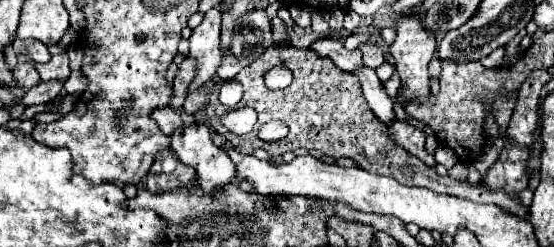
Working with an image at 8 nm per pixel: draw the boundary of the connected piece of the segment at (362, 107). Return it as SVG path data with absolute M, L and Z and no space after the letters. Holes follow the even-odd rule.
M271 47L257 61L253 61L249 67L241 69L239 75L235 77L235 81L239 81L245 89L245 95L237 107L253 107L259 113L257 127L267 123L267 121L273 121L273 119L285 121L289 125L289 135L281 141L275 141L275 143L261 141L257 137L257 127L247 135L235 135L227 129L217 129L221 135L227 137L227 141L235 149L239 149L247 155L251 155L255 149L265 149L271 157L279 157L285 151L295 151L297 147L305 147L309 151L317 149L333 159L349 157L357 163L359 169L365 169L369 173L377 173L377 175L385 175L385 177L393 177L401 185L427 187L435 193L455 195L461 199L469 199L473 203L493 203L511 215L526 218L528 208L521 203L519 195L509 195L503 189L491 191L483 183L471 185L467 179L461 181L461 179L453 179L449 175L441 177L435 171L435 167L423 165L421 159L413 157L411 153L407 153L399 145L395 145L395 141L391 141L391 137L387 135L385 123L381 123L375 117L375 113L369 109L369 105L363 97L359 79L353 73L341 71L331 59L317 57L317 53L311 49ZM273 67L287 67L293 73L293 83L287 89L271 91L263 83L263 75Z

